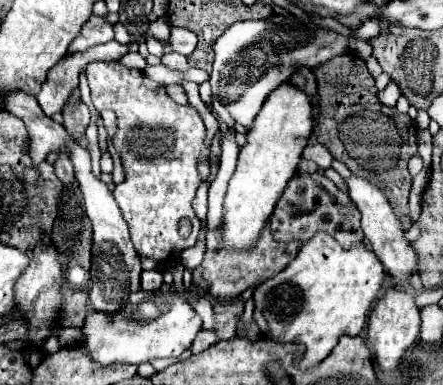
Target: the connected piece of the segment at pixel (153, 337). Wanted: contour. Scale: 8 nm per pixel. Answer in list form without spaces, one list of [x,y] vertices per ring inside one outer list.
[[[140,290],[130,296],[130,302],[118,314],[90,314],[86,318],[82,334],[84,348],[92,354],[92,358],[108,366],[114,362],[142,364],[154,358],[178,358],[184,350],[192,346],[200,328],[200,316],[176,290]]]

